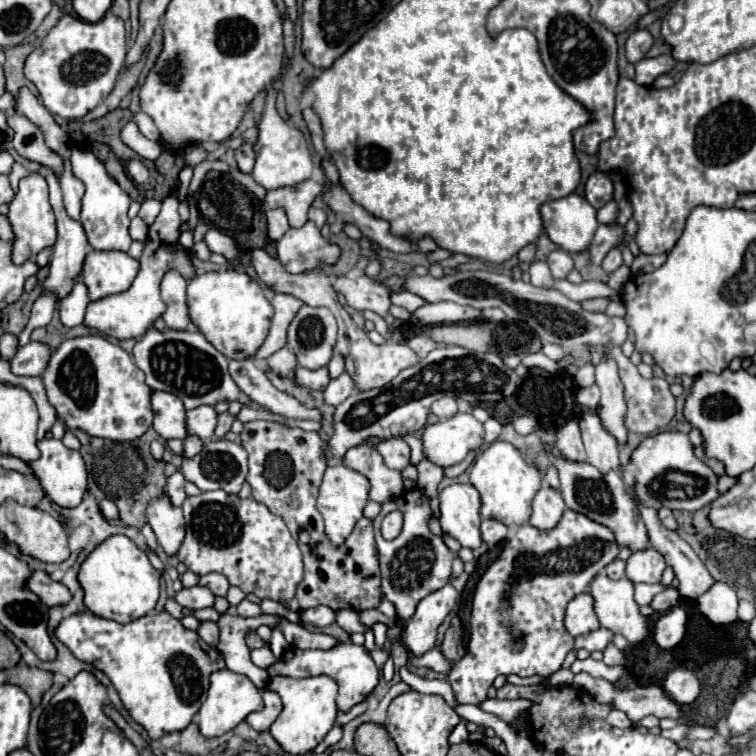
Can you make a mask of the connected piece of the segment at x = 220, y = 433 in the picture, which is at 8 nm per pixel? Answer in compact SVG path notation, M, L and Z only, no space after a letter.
M228 411L218 417L218 427L216 427L216 437L218 437L218 439L222 439L222 437L230 431L230 425L232 425L234 419L236 419L236 415L230 415Z

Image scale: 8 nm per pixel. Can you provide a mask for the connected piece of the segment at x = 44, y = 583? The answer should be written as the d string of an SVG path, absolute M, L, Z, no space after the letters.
M34 571L34 575L28 581L30 591L34 591L48 607L54 605L64 605L72 599L72 595L68 593L68 587L64 587L62 583L56 583L48 577L48 573L44 571Z

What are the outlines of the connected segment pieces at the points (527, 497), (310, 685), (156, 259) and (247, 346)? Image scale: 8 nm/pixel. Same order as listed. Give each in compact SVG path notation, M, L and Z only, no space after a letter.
M494 441L488 445L472 465L470 483L480 491L482 517L498 519L506 525L524 525L532 513L532 499L542 487L540 469L526 459L526 455L508 441Z
M326 675L306 677L306 679L292 679L292 677L272 677L268 689L276 691L282 697L284 709L278 719L272 723L270 733L280 743L280 747L294 755L310 753L334 727L336 721L336 693L338 685Z
M170 195L162 201L162 211L158 213L156 221L148 227L148 239L144 243L144 251L140 257L140 271L138 271L132 287L126 289L124 293L108 295L100 301L90 301L88 309L86 309L86 319L84 319L84 323L88 327L94 327L94 329L102 331L104 335L110 335L116 339L138 339L166 311L166 303L160 297L160 281L162 281L164 273L168 273L170 269L176 269L184 279L192 279L196 275L190 251L184 249L178 241L180 225L182 225L180 215L178 215L178 205L180 205L180 201L174 195Z
M236 269L210 271L194 277L188 283L188 307L192 323L228 359L252 357L264 343L270 319L274 315L274 309L270 301L264 297L260 283Z

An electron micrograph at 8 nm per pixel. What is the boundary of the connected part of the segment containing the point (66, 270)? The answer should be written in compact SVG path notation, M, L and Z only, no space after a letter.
M44 173L44 175L46 175L46 181L48 181L48 187L50 187L50 203L52 203L52 209L56 213L56 221L58 221L58 241L54 245L54 253L52 253L52 259L50 259L50 271L48 271L48 277L44 279L42 287L44 287L44 293L54 293L56 299L60 301L72 291L72 287L78 283L78 277L82 275L82 265L84 265L86 251L88 251L88 239L86 239L82 223L74 221L66 213L58 179L52 173Z

